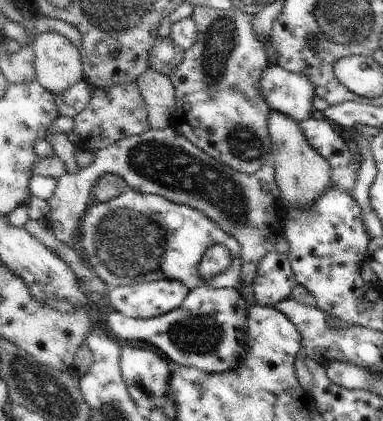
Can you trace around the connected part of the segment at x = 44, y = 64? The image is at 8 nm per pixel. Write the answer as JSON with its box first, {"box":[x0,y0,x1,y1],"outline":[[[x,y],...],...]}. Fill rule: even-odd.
{"box":[34,31,84,96],"outline":[[[49,31],[34,38],[36,81],[56,96],[84,78],[79,50],[67,37]]]}

